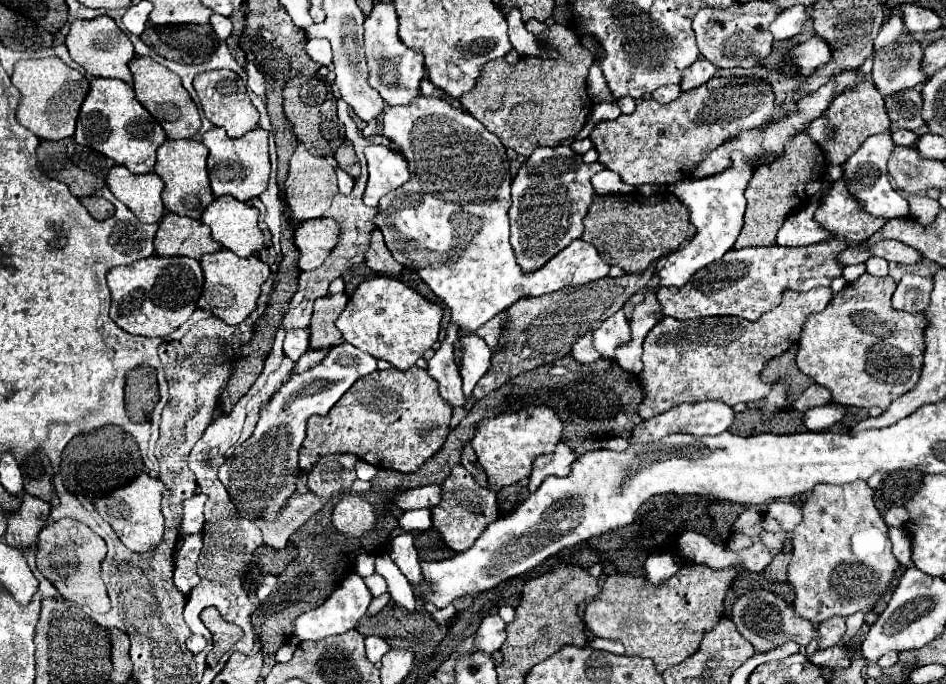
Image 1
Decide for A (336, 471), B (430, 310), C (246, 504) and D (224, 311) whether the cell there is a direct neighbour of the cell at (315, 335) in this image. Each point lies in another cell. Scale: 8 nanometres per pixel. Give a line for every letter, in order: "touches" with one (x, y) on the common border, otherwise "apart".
A: apart
B: touches (336, 319)
C: touches (334, 345)
D: apart

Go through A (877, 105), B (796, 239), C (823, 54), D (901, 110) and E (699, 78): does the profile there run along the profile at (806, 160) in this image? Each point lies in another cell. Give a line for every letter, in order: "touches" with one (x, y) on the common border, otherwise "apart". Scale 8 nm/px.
A: touches (824, 155)
B: touches (786, 217)
C: apart
D: apart
E: apart

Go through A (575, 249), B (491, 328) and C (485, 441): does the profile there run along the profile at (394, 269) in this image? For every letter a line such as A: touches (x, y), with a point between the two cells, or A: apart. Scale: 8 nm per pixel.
A: touches (388, 249)
B: apart
C: apart

